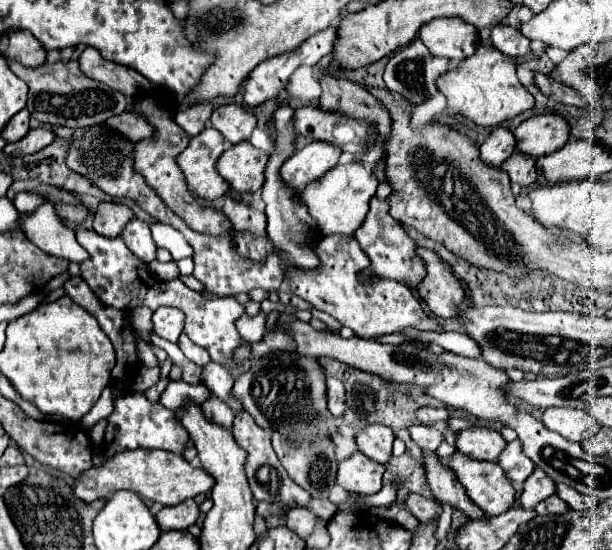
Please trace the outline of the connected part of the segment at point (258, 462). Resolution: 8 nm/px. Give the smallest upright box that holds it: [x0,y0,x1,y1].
[233,417,311,509]

